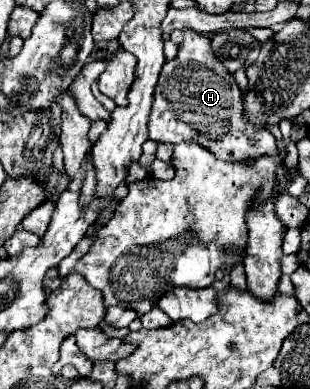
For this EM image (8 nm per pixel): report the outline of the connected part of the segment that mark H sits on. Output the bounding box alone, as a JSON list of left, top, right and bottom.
[148,30,278,160]

